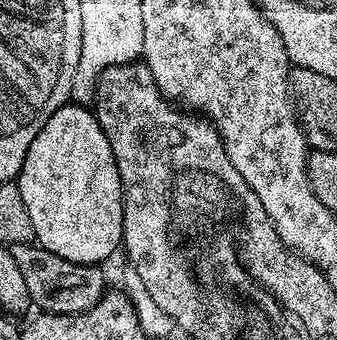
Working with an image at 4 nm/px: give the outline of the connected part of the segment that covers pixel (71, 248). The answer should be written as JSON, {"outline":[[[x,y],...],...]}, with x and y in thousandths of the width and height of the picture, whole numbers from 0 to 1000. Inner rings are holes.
{"outline":[[[199,300],[166,324],[166,335],[154,335],[154,347],[142,347],[142,359],[131,359],[119,394],[107,394],[107,406],[95,406],[95,429],[83,429],[83,453],[71,453],[71,476],[62,500],[53,503],[47,538],[59,559],[59,582],[71,582],[71,609],[83,618],[83,641],[95,641],[101,706],[116,726],[172,747],[202,771],[258,779],[300,779],[303,765],[320,762],[338,738],[353,738],[362,712],[362,538],[356,512],[344,500],[344,465],[335,462],[332,429],[320,429],[320,406],[264,315]]]}

